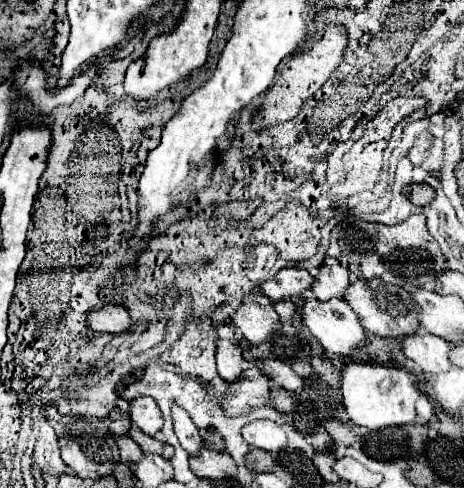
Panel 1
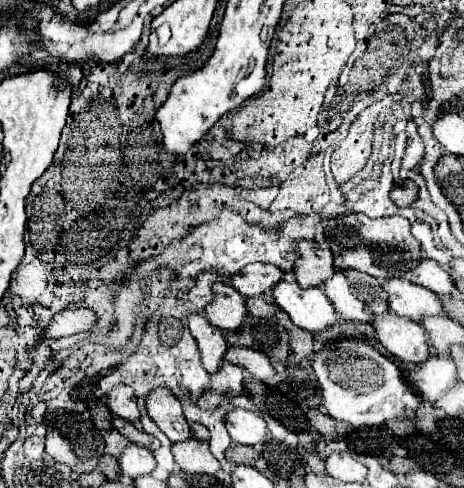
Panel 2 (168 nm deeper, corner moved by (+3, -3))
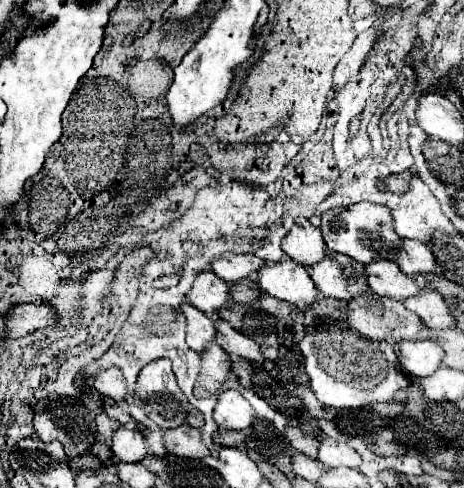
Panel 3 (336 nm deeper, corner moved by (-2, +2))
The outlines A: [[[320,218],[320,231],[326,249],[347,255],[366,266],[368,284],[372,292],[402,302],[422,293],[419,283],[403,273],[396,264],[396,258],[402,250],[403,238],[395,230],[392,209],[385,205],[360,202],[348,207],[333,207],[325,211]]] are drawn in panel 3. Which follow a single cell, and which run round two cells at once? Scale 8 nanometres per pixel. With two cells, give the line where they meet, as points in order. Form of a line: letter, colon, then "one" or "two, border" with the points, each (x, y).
A: two, border (395, 262), (385, 258), (378, 258), (365, 265)

